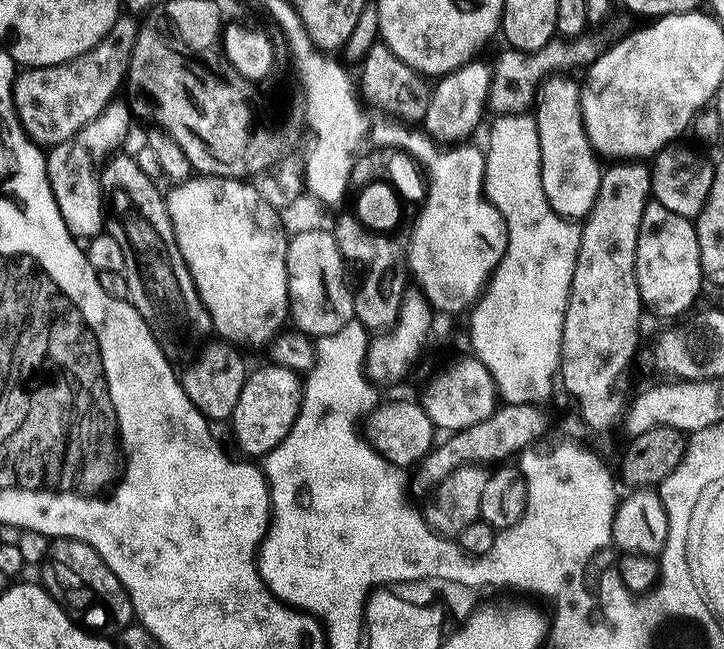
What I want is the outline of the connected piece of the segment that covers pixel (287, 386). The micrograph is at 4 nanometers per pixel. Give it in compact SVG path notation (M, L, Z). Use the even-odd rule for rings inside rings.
M271 362L265 368L249 371L246 382L242 386L242 394L238 398L238 406L234 406L234 414L230 421L236 442L248 458L263 458L270 450L282 442L290 434L290 426L300 413L300 403L304 400L304 386L300 372L278 366Z

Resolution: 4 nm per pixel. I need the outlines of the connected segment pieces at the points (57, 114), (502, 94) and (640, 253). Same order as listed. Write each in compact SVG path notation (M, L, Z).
M122 14L110 26L106 38L86 54L45 68L24 68L12 84L16 116L24 133L41 146L55 146L71 141L107 104L113 103L116 91L126 84L134 42L140 33L140 24L132 14Z
M581 34L571 38L553 38L544 46L533 52L518 52L504 50L497 58L496 64L491 65L492 81L488 86L487 107L493 108L493 113L509 116L515 112L527 113L535 105L536 95L540 85L549 76L568 74L571 68L583 69L598 59L606 47L606 41L600 36Z
M649 199L642 210L642 224L638 226L636 277L641 305L647 311L649 308L656 316L678 316L695 302L696 295L700 292L700 284L705 283L705 278L700 265L696 226L689 217L674 214L674 210L666 210L666 206L662 206L657 200Z

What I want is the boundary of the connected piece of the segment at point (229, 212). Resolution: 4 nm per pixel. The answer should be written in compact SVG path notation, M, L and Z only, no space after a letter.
M196 174L173 183L171 187L167 189L166 199L174 238L210 314L215 335L236 346L267 345L272 336L285 327L290 316L286 278L289 237L284 236L284 228L280 225L281 213L264 198L255 183L240 178Z

